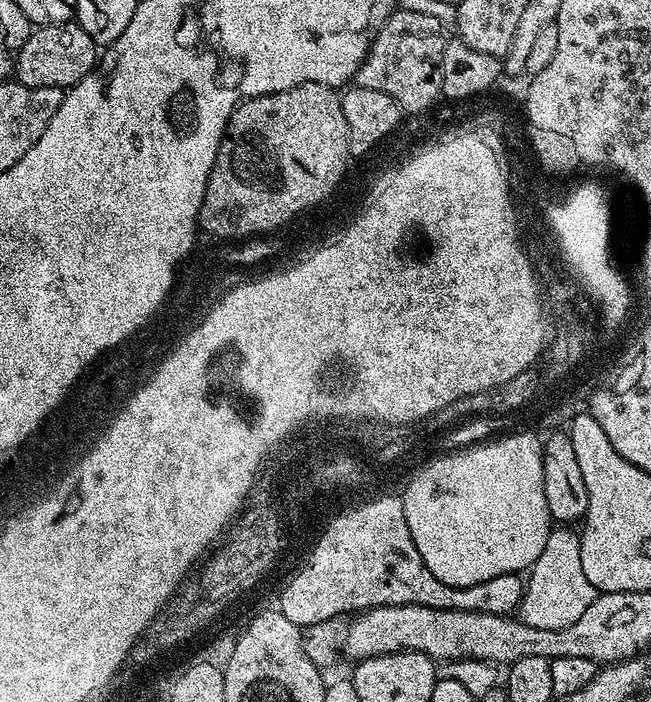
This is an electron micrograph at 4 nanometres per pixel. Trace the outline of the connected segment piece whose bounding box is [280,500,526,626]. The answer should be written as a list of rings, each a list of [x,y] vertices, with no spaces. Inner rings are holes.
[[[384,500],[376,504],[377,510],[368,508],[358,510],[354,522],[342,522],[339,527],[331,528],[328,544],[323,552],[310,566],[306,566],[303,578],[296,580],[296,585],[287,591],[283,601],[281,614],[290,618],[290,622],[307,626],[314,622],[322,622],[326,618],[359,614],[370,608],[381,608],[387,604],[419,604],[421,602],[458,602],[459,607],[473,612],[498,612],[508,614],[519,605],[525,589],[525,577],[511,572],[498,574],[498,578],[490,578],[481,584],[455,588],[430,574],[426,562],[422,562],[422,554],[418,554],[418,546],[408,544],[408,528],[402,526],[398,504]],[[344,548],[348,552],[356,552],[356,556],[343,556]]]

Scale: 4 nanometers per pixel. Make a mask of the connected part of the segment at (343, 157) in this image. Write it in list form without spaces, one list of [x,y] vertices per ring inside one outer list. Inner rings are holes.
[[[302,82],[290,90],[282,90],[274,94],[265,96],[255,96],[249,100],[242,100],[232,111],[232,116],[228,120],[228,125],[224,131],[222,142],[218,146],[218,154],[214,158],[214,166],[208,175],[206,182],[206,194],[202,198],[200,207],[199,227],[204,228],[212,236],[217,236],[220,240],[234,240],[240,242],[245,238],[267,236],[271,233],[279,233],[283,224],[291,222],[295,216],[300,216],[303,212],[308,212],[311,208],[319,206],[323,200],[328,200],[336,192],[336,187],[344,180],[344,171],[348,168],[350,153],[348,151],[348,131],[346,130],[346,118],[342,115],[341,93],[334,88],[327,88],[318,82]]]

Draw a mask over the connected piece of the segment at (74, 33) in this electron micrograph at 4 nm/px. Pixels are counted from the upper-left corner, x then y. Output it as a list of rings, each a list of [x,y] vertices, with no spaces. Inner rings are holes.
[[[42,24],[33,30],[30,38],[26,38],[24,45],[15,53],[14,76],[26,86],[54,86],[67,90],[86,78],[97,63],[98,46],[80,24]]]

